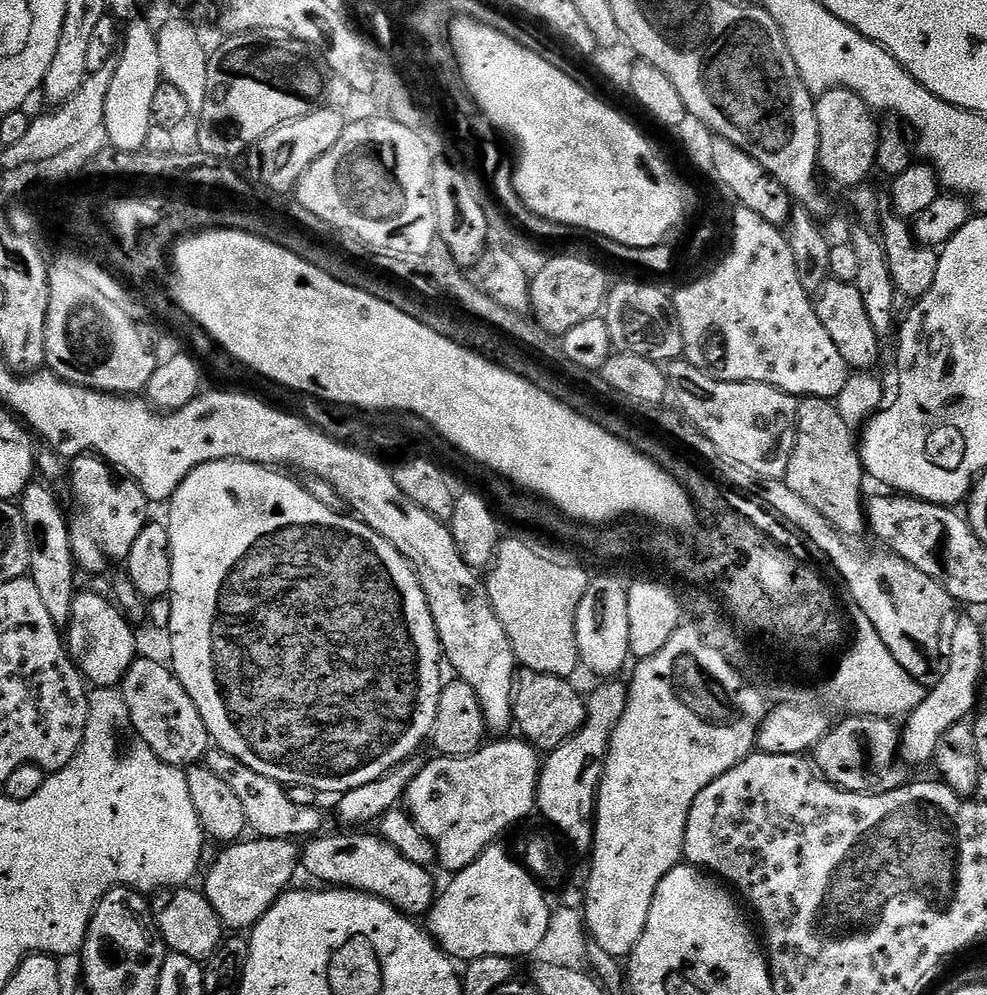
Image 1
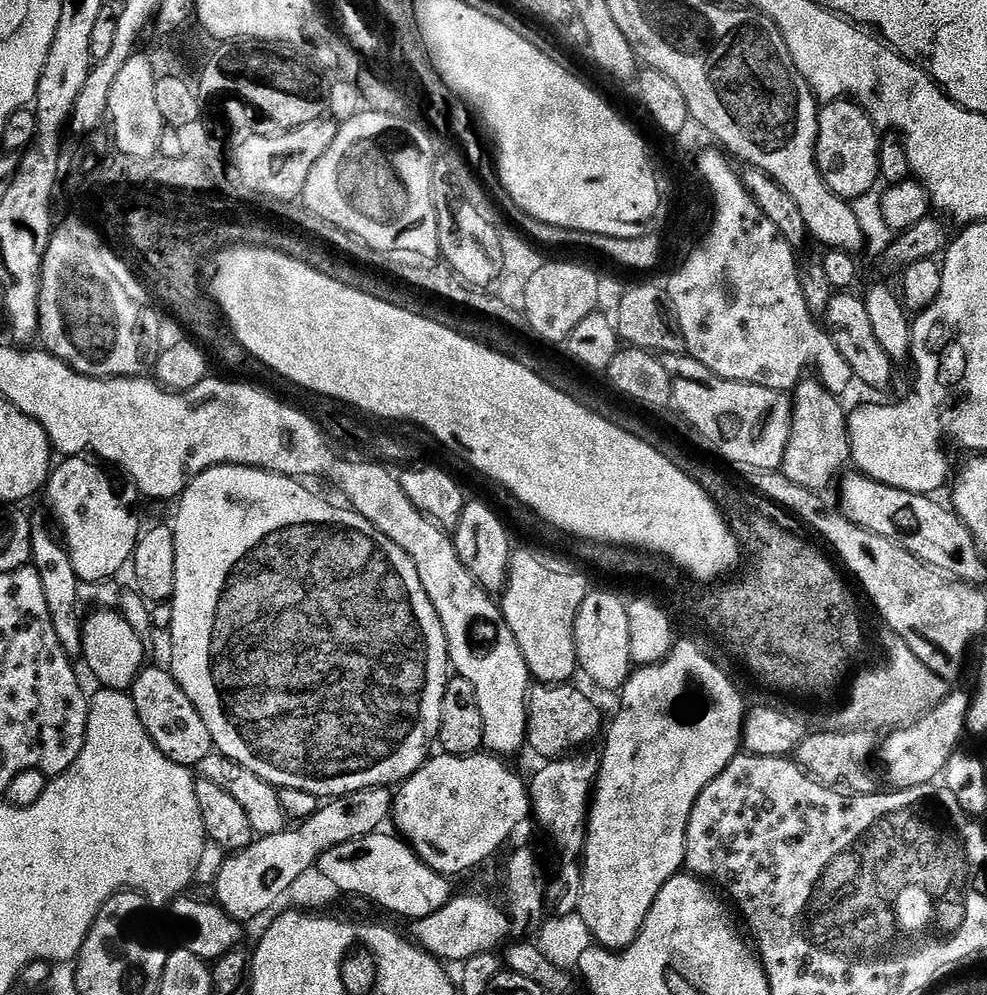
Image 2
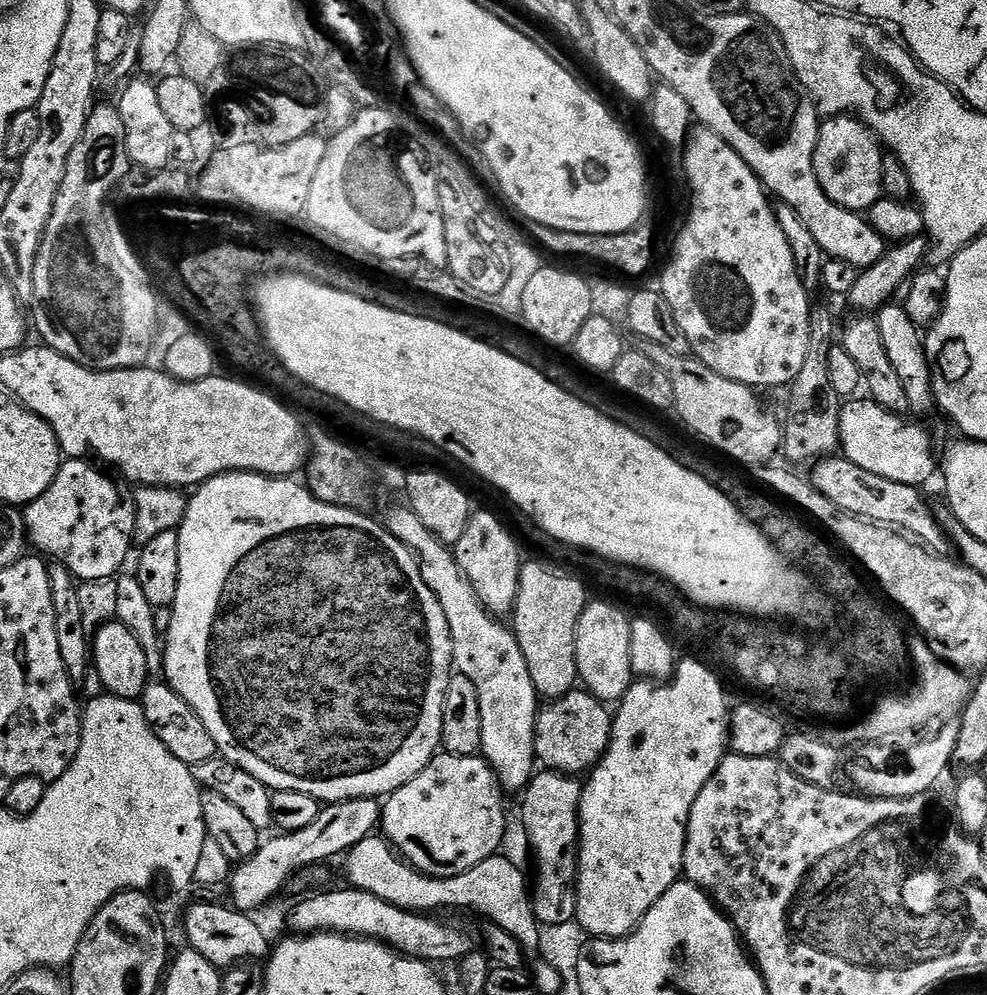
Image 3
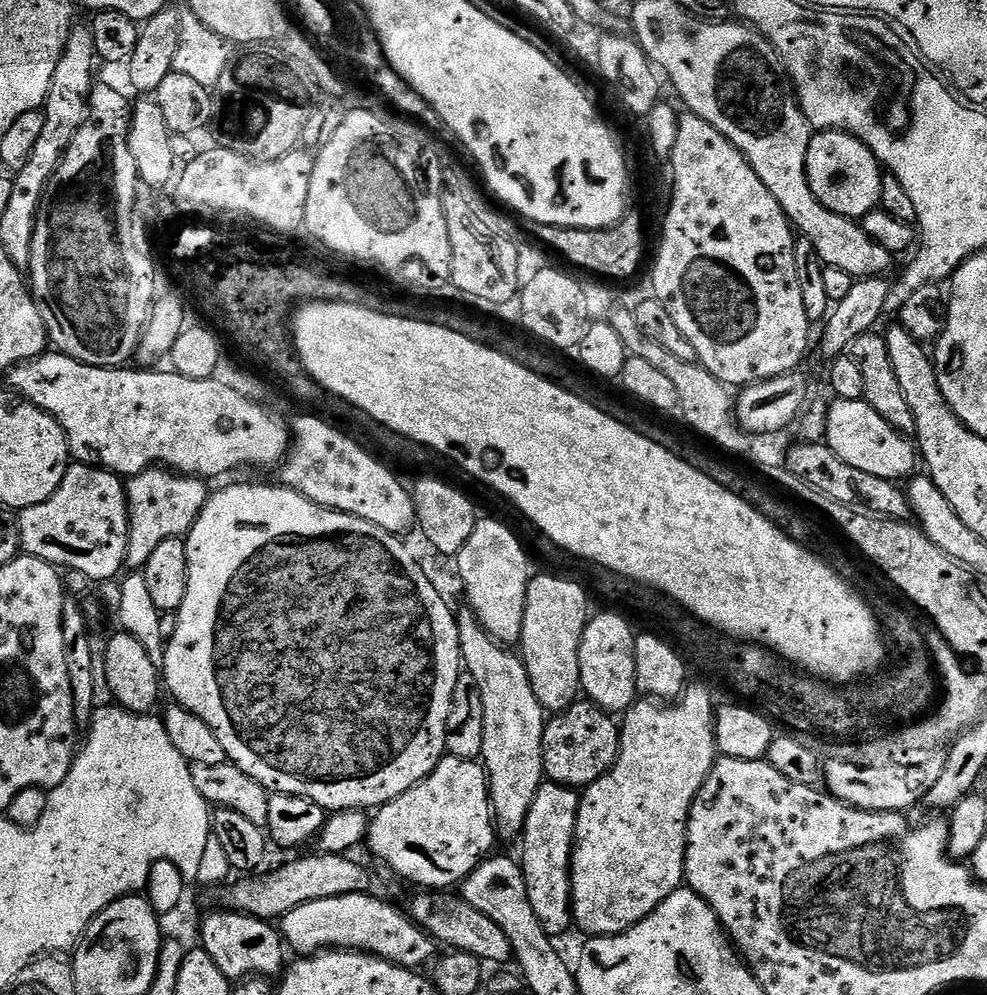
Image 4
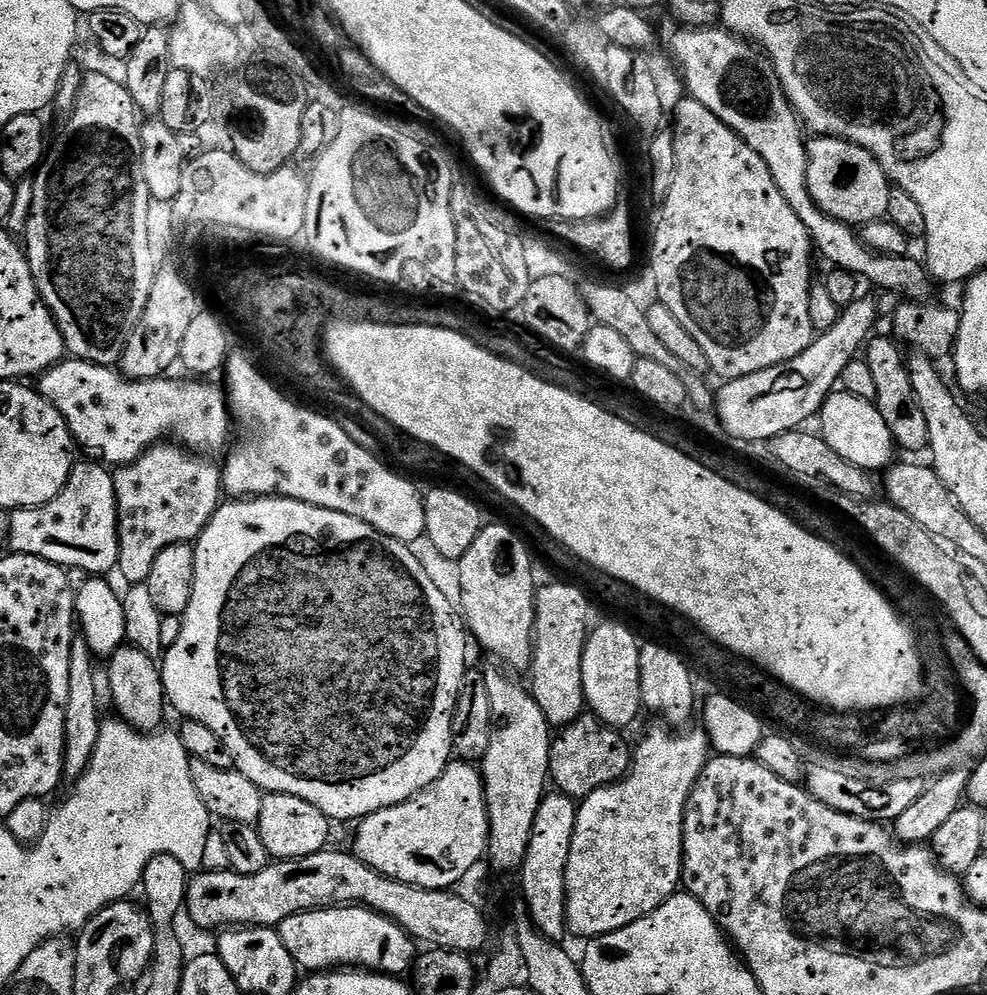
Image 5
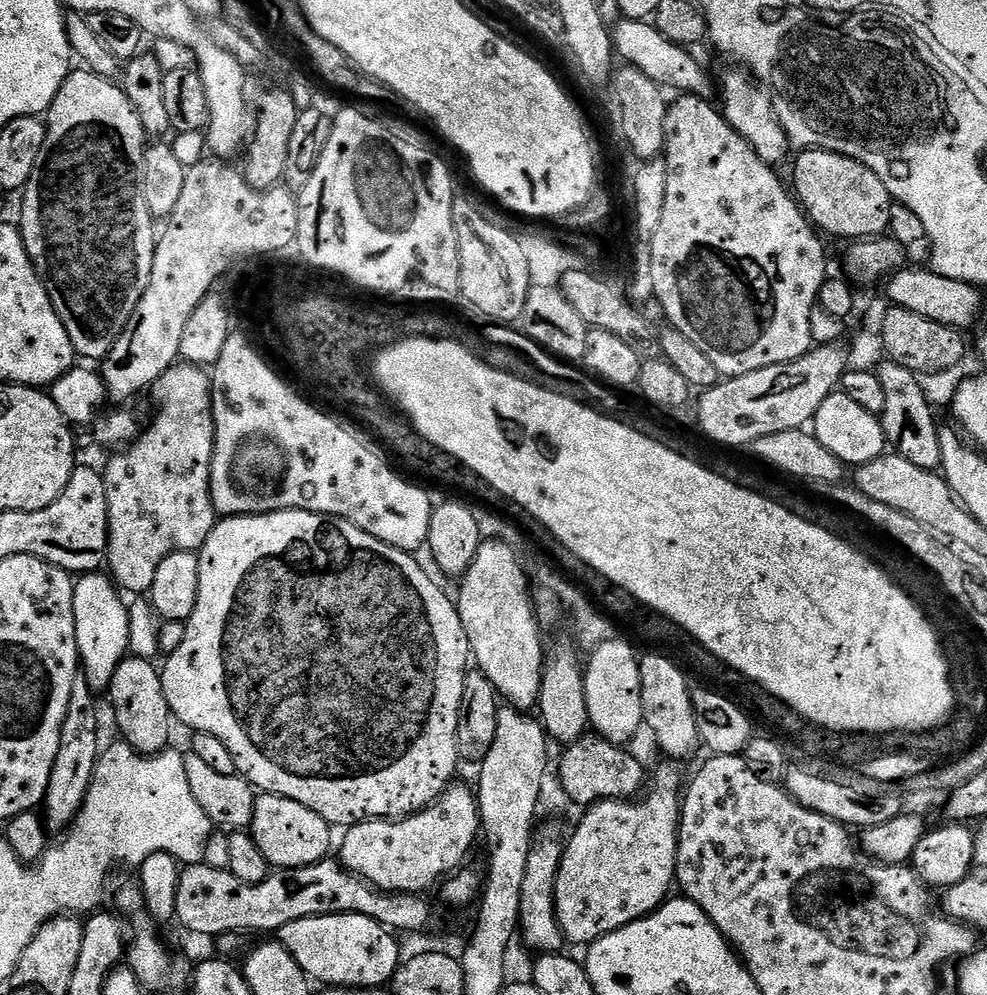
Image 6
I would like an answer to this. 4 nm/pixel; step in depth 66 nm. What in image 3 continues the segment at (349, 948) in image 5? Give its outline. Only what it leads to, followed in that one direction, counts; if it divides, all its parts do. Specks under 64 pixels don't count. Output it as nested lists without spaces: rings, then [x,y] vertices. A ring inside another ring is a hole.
[[[343,886],[337,892],[324,892],[321,896],[301,899],[290,917],[290,928],[296,934],[314,932],[339,932],[350,936],[362,936],[366,940],[379,940],[393,952],[402,956],[413,956],[415,960],[431,962],[440,966],[443,960],[459,962],[474,950],[472,936],[456,924],[447,924],[428,914],[407,912],[405,908],[382,902],[369,892],[351,886]]]

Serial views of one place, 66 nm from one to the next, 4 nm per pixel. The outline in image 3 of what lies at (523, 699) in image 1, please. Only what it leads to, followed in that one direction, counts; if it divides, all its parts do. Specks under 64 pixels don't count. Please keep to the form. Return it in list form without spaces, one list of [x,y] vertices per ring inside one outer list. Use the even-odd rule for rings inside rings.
[[[573,690],[565,694],[565,696],[560,697],[559,700],[553,700],[551,702],[545,703],[536,713],[536,759],[545,769],[551,770],[553,772],[562,772],[565,776],[575,776],[579,777],[580,772],[583,774],[591,773],[592,769],[600,763],[600,759],[606,754],[606,750],[610,746],[610,738],[612,737],[612,717],[613,713],[611,711],[607,712],[605,701],[598,699],[596,696],[592,695],[591,692],[587,690]]]

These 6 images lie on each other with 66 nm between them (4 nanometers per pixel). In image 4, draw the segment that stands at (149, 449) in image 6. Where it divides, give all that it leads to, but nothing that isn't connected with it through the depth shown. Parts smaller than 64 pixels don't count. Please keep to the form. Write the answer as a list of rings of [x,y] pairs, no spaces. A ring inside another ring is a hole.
[[[164,466],[147,468],[127,481],[128,493],[128,559],[127,567],[143,570],[150,554],[166,538],[187,537],[202,514],[210,495],[203,479],[185,476]]]

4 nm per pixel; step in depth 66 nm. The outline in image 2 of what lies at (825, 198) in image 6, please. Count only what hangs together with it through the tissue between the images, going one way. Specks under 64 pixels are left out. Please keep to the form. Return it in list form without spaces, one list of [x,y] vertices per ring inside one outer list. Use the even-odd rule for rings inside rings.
[[[847,98],[829,100],[819,109],[816,135],[816,165],[830,190],[842,200],[856,202],[880,180],[878,150],[882,139],[876,124],[861,104]]]

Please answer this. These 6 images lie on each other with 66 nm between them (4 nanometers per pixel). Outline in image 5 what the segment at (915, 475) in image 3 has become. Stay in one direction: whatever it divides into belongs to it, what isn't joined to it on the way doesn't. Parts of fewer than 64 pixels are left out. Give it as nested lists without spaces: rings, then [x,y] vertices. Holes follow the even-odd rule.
[[[843,390],[833,391],[819,410],[819,420],[819,431],[824,441],[838,450],[846,462],[873,474],[887,469],[893,463],[892,435],[890,430],[886,430],[886,422],[882,422],[882,414],[875,408],[873,401],[863,400]]]

